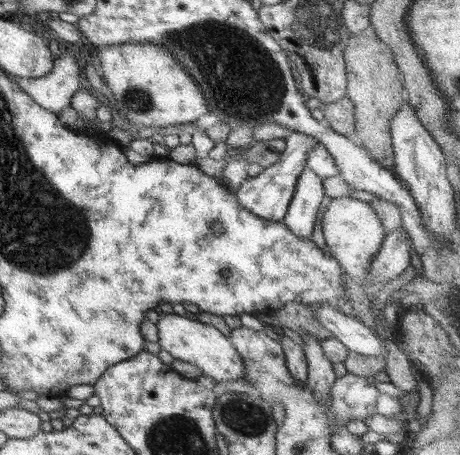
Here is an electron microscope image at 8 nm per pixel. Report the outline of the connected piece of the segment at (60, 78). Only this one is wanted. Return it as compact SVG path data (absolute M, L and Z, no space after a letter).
M63 46L62 55L55 60L52 73L34 79L16 78L18 86L34 98L42 108L58 115L71 106L72 96L81 89L82 69L78 62L77 50Z

